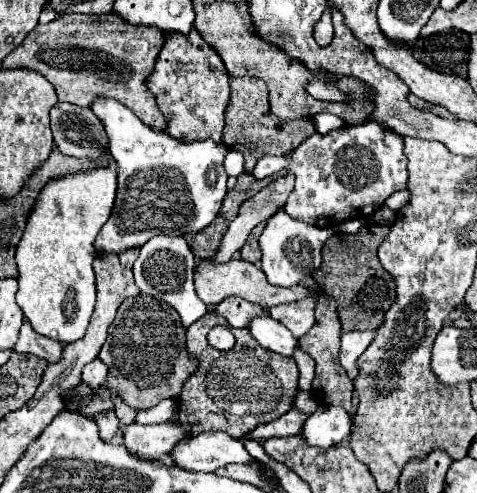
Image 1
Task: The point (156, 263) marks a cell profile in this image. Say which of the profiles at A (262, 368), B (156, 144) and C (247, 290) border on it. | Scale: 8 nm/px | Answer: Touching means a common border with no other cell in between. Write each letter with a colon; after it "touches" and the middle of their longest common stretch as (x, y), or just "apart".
A: touches (199, 318)
B: touches (161, 234)
C: touches (196, 292)

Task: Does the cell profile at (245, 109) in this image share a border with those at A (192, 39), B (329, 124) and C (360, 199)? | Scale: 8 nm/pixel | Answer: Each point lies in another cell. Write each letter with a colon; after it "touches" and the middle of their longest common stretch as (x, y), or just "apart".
A: touches (225, 108)
B: touches (313, 125)
C: touches (263, 156)

